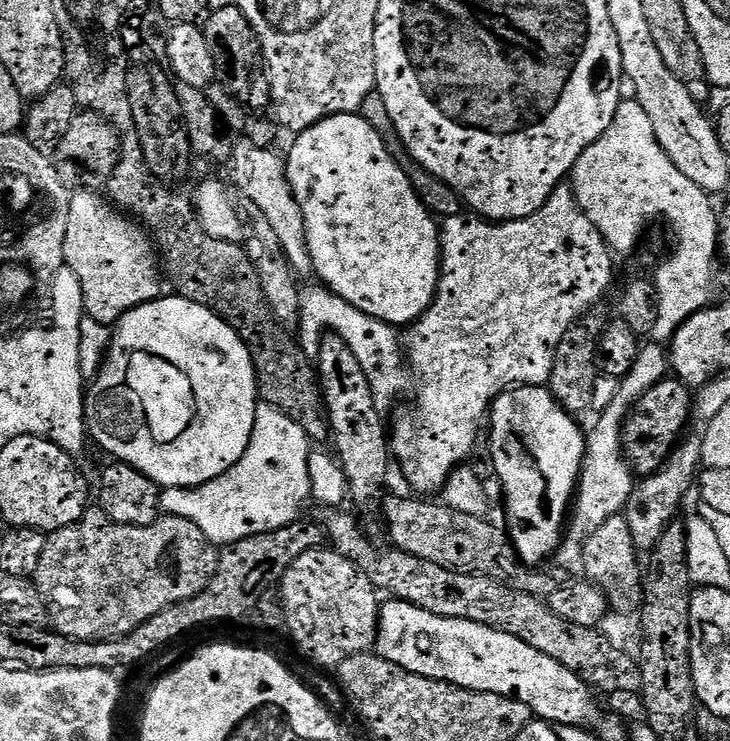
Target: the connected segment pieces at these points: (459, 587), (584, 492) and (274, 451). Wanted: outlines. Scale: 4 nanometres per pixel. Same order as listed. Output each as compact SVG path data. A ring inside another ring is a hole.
M332 510L327 513L326 536L330 544L332 540L331 547L362 566L377 589L388 588L389 597L405 600L422 610L430 610L430 614L478 622L482 626L510 634L526 642L526 646L534 646L534 650L554 658L554 662L566 666L566 670L581 676L585 684L597 693L639 693L643 689L644 679L639 659L633 653L631 656L623 652L610 637L603 636L600 628L566 622L566 618L558 618L558 614L554 614L554 610L543 599L520 593L492 577L452 571L399 550L376 552L375 546L364 537L359 522L344 511Z
M659 343L641 347L640 354L630 371L618 383L617 392L611 403L599 413L596 430L585 439L585 458L581 468L570 518L570 532L584 540L605 524L611 517L619 515L627 507L636 485L631 465L623 455L623 427L637 401L658 381L665 379L670 370L670 356Z
M259 401L248 450L239 462L226 474L196 488L163 489L159 505L167 515L194 522L217 548L295 523L302 506L311 499L309 454L312 442L308 438L309 433L287 413Z

